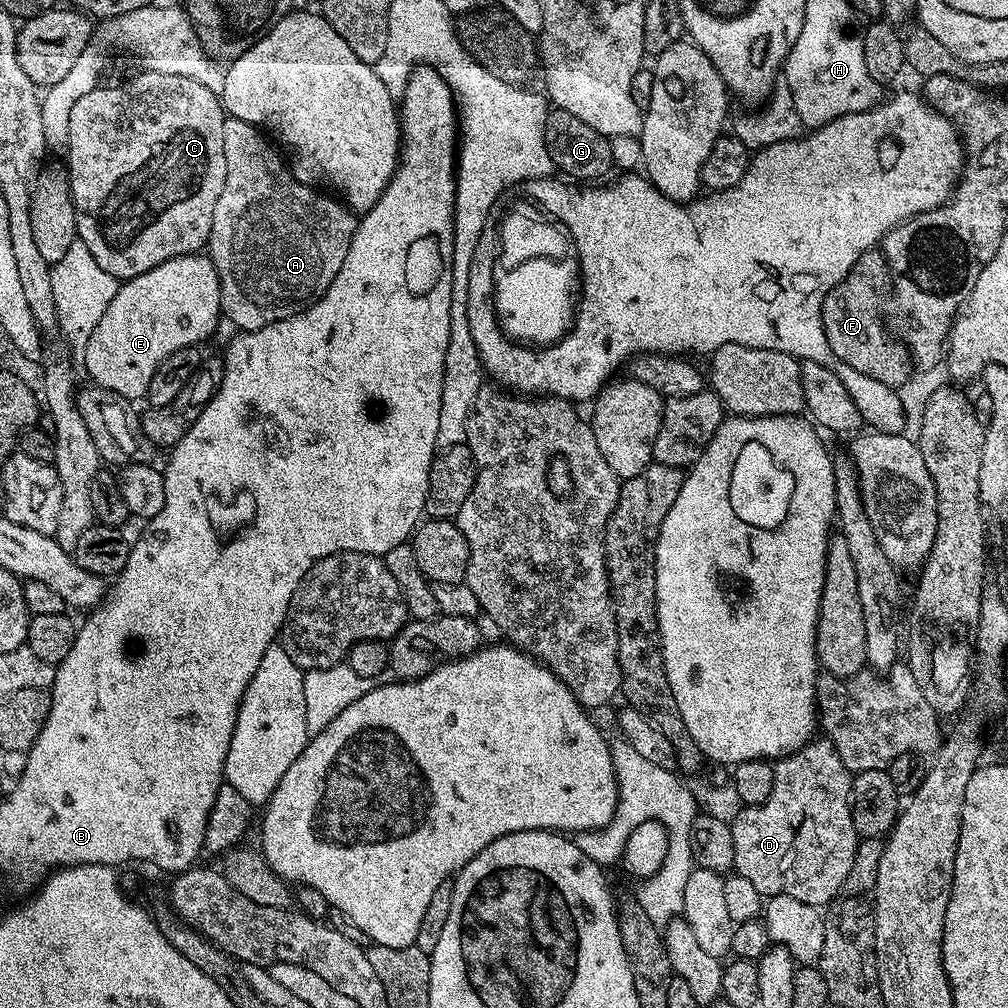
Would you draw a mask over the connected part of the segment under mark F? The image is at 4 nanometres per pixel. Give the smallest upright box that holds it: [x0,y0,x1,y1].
[822,250,914,390]

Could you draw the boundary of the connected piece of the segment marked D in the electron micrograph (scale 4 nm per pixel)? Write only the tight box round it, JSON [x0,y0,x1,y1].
[731,738,858,906]

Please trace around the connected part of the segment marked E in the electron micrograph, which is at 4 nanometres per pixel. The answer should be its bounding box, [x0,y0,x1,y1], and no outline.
[82,254,221,402]

